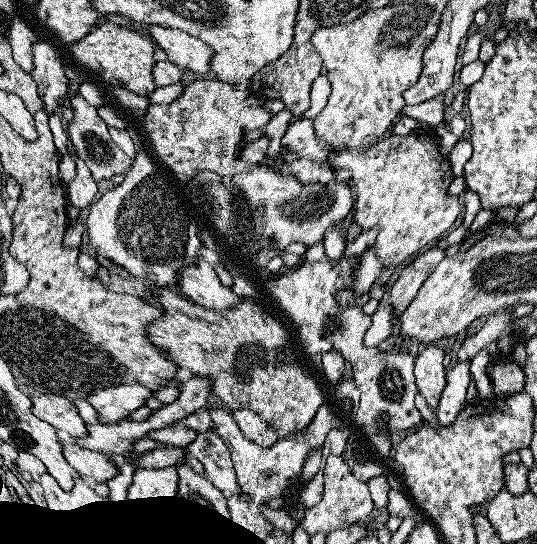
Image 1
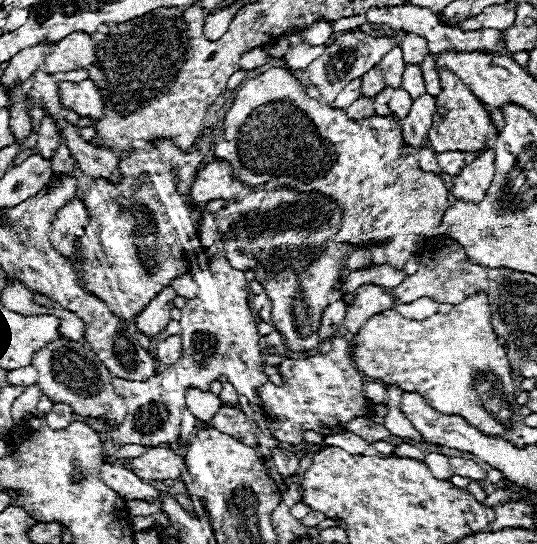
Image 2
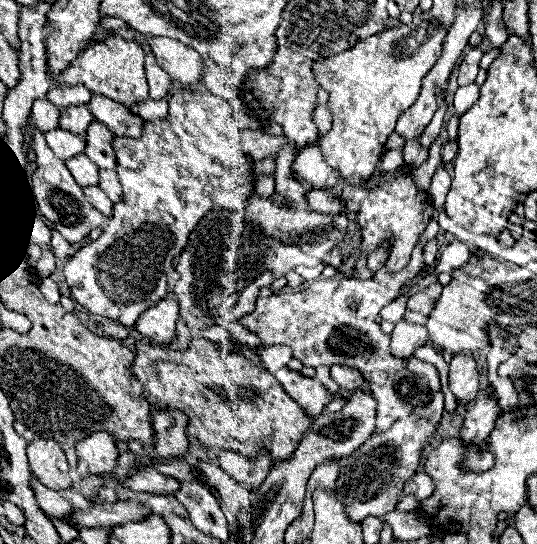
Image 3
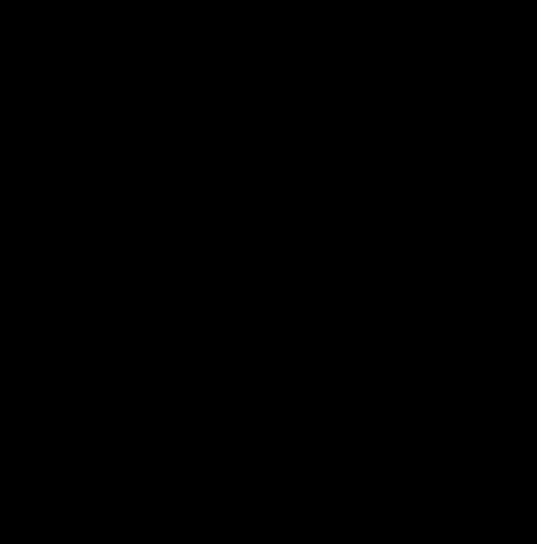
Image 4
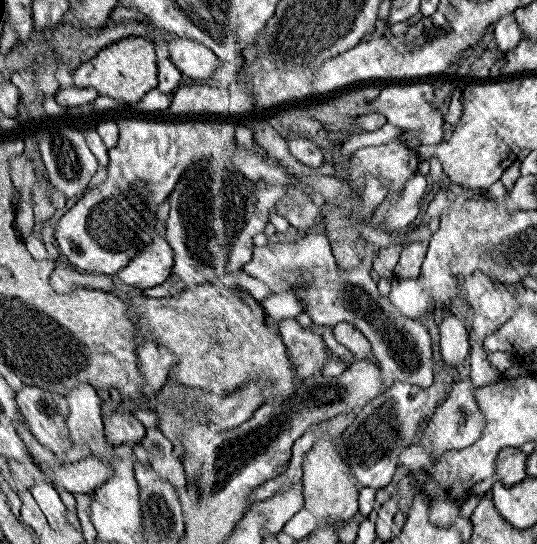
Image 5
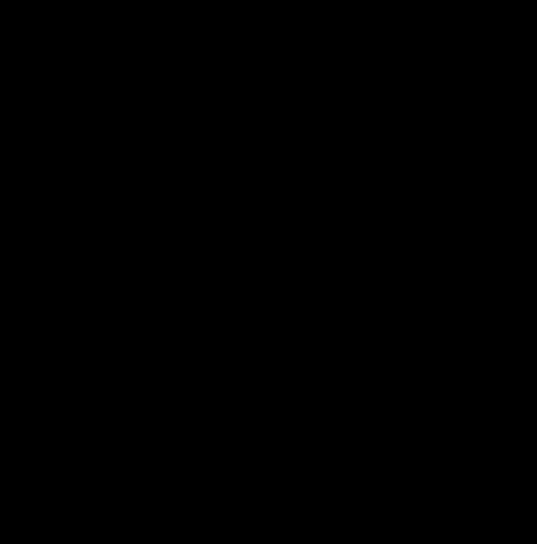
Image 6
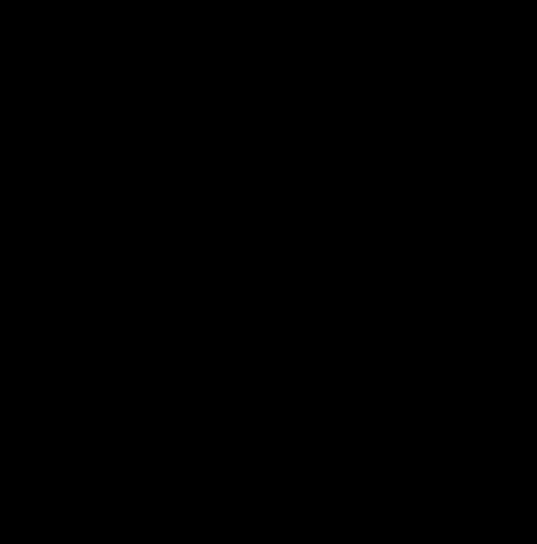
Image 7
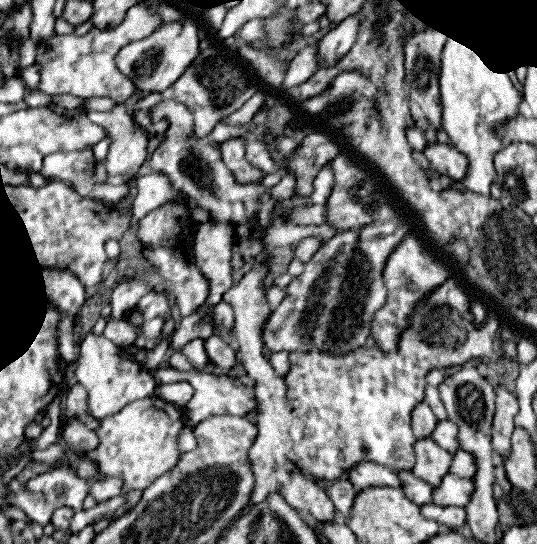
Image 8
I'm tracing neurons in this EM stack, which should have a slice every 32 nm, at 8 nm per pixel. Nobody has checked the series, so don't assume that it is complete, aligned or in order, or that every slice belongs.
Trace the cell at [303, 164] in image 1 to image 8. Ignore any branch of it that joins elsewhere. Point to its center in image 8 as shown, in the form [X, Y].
[222, 354]

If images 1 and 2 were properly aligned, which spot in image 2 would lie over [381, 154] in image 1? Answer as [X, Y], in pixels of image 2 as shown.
[345, 374]

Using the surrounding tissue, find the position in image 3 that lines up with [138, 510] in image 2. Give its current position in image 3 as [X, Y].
[510, 400]

